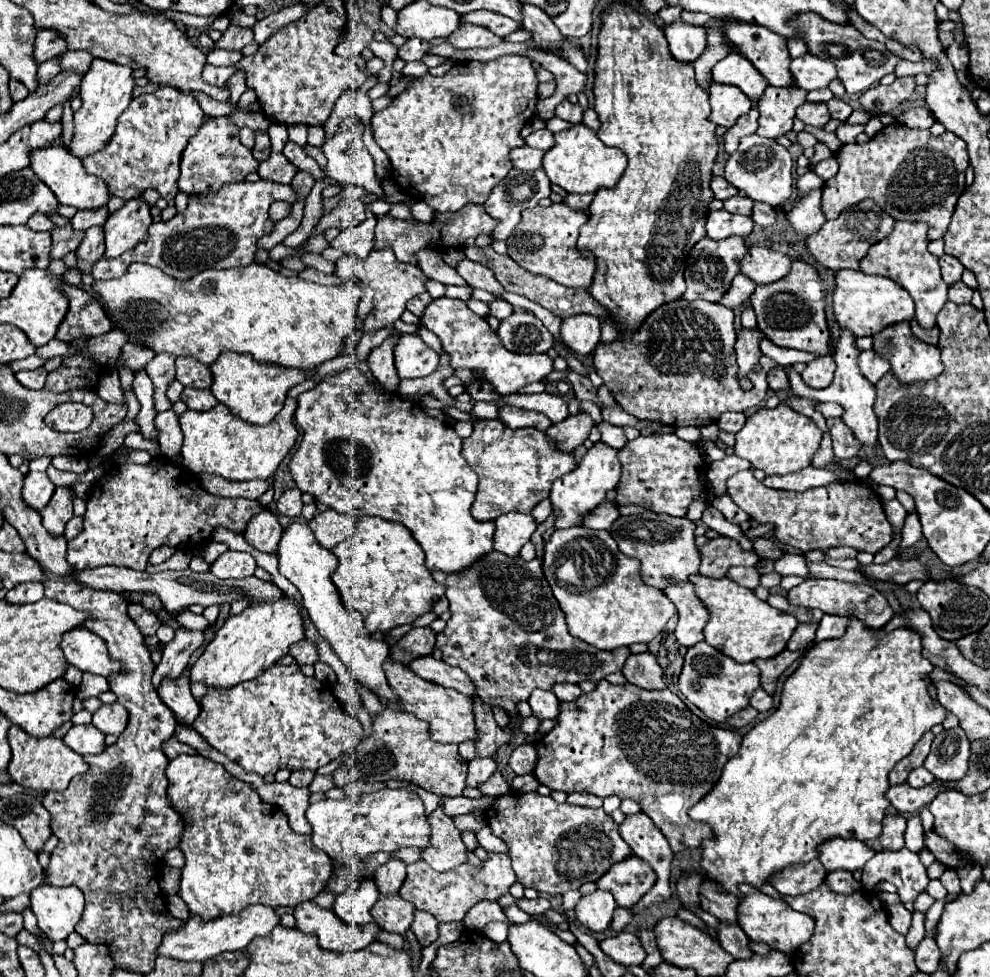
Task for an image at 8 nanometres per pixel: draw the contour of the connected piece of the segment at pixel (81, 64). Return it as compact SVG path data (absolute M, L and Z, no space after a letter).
M66 51L60 57L62 57L60 61L62 69L78 71L78 73L86 73L88 65L92 63L92 55L88 51Z

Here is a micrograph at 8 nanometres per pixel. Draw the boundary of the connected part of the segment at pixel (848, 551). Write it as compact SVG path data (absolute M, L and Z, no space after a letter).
M838 545L838 547L830 547L826 549L824 555L832 557L832 559L854 559L856 557L856 549L854 547L848 547L848 545Z

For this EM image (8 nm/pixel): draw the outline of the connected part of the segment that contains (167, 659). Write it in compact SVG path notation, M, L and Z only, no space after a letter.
M178 629L174 641L170 641L164 647L162 659L156 665L156 669L154 669L154 675L152 675L154 689L160 687L162 679L176 679L176 677L180 677L186 671L192 653L202 645L202 641L204 641L204 633L202 631Z

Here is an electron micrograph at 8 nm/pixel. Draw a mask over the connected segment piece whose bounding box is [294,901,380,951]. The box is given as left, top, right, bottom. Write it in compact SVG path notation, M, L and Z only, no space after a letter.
M304 901L294 911L296 929L306 935L314 935L320 949L328 951L358 951L376 941L380 927L376 923L366 923L362 927L344 925L330 909L318 907L314 901Z

